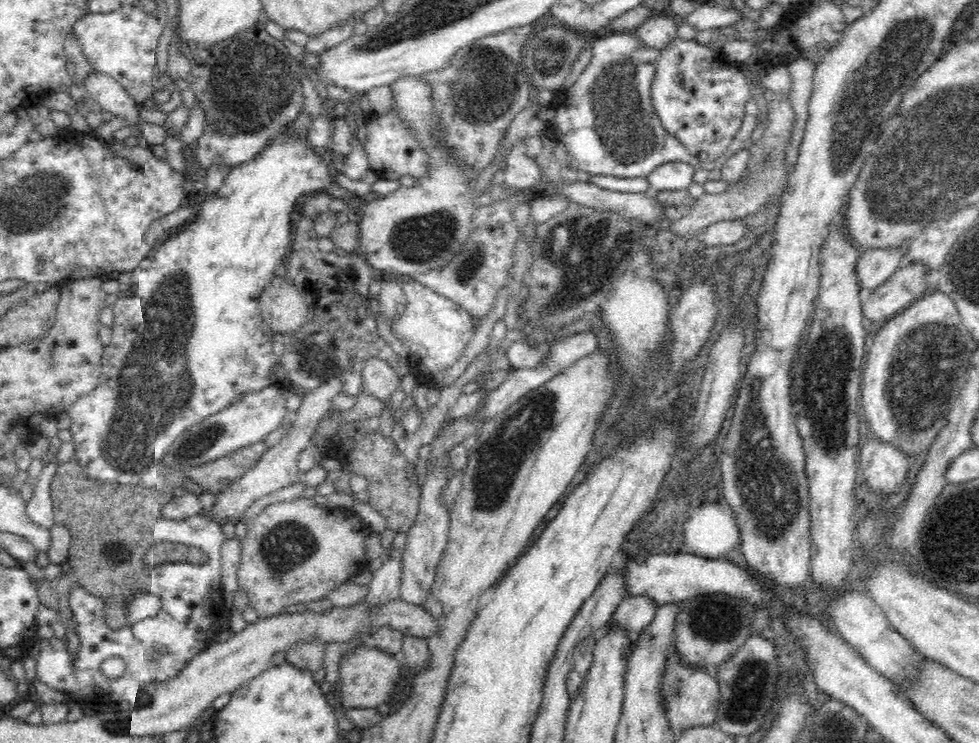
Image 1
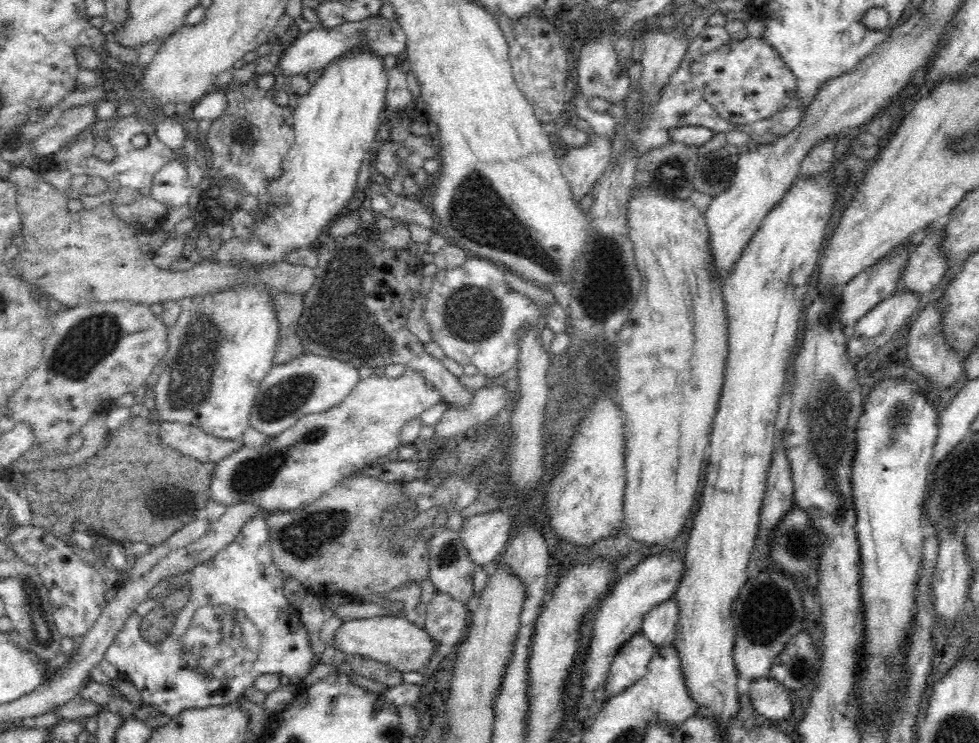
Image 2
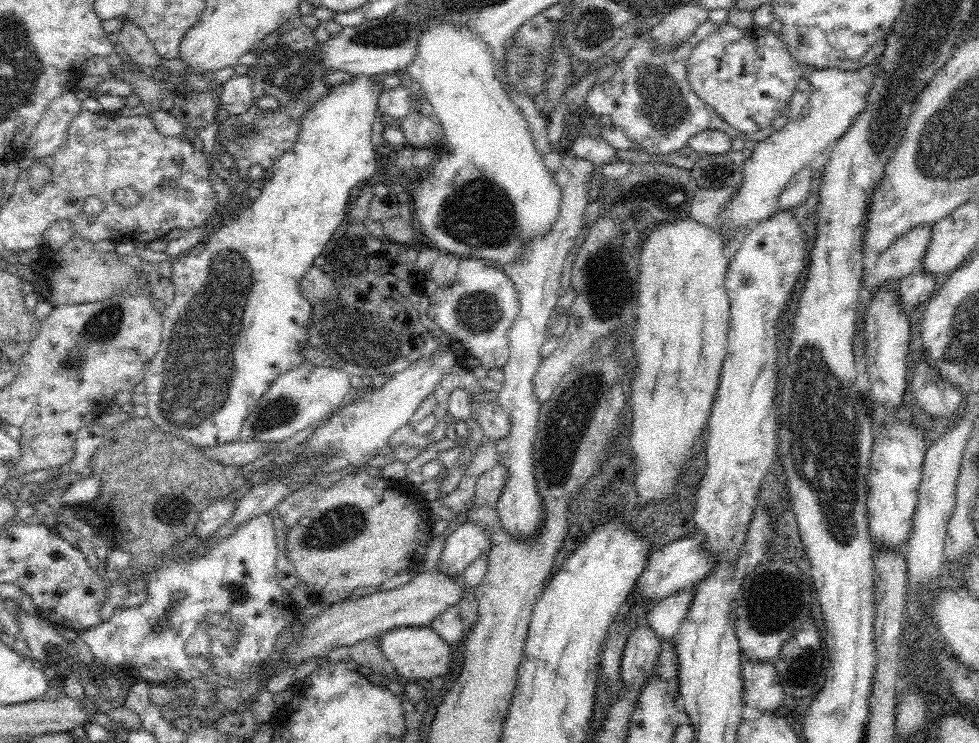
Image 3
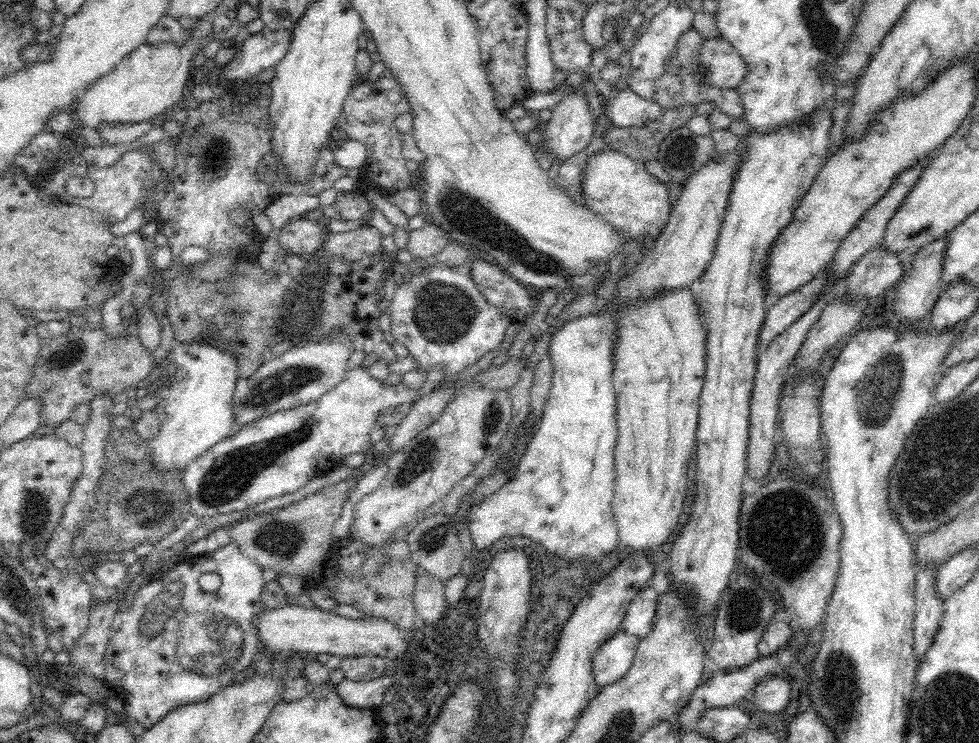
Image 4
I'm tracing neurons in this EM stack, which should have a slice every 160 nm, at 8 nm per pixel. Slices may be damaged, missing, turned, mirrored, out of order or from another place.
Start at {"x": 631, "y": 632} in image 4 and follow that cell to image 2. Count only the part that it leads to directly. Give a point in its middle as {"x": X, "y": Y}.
{"x": 660, "y": 625}

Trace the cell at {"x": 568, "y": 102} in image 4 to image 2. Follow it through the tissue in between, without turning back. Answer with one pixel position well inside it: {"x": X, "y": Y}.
{"x": 583, "y": 165}

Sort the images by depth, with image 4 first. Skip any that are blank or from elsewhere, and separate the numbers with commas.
4, 2, 3, 1

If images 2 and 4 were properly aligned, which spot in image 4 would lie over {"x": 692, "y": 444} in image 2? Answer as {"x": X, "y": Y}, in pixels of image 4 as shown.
{"x": 674, "y": 429}

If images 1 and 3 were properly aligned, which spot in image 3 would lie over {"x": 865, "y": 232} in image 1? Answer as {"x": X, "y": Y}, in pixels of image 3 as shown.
{"x": 913, "y": 197}

